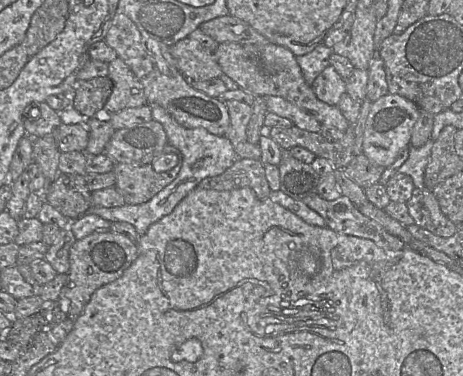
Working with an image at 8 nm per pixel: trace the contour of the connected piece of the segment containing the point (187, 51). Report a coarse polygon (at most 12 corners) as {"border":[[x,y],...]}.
{"border":[[190,37],[171,54],[190,82],[220,78],[215,53]]}

